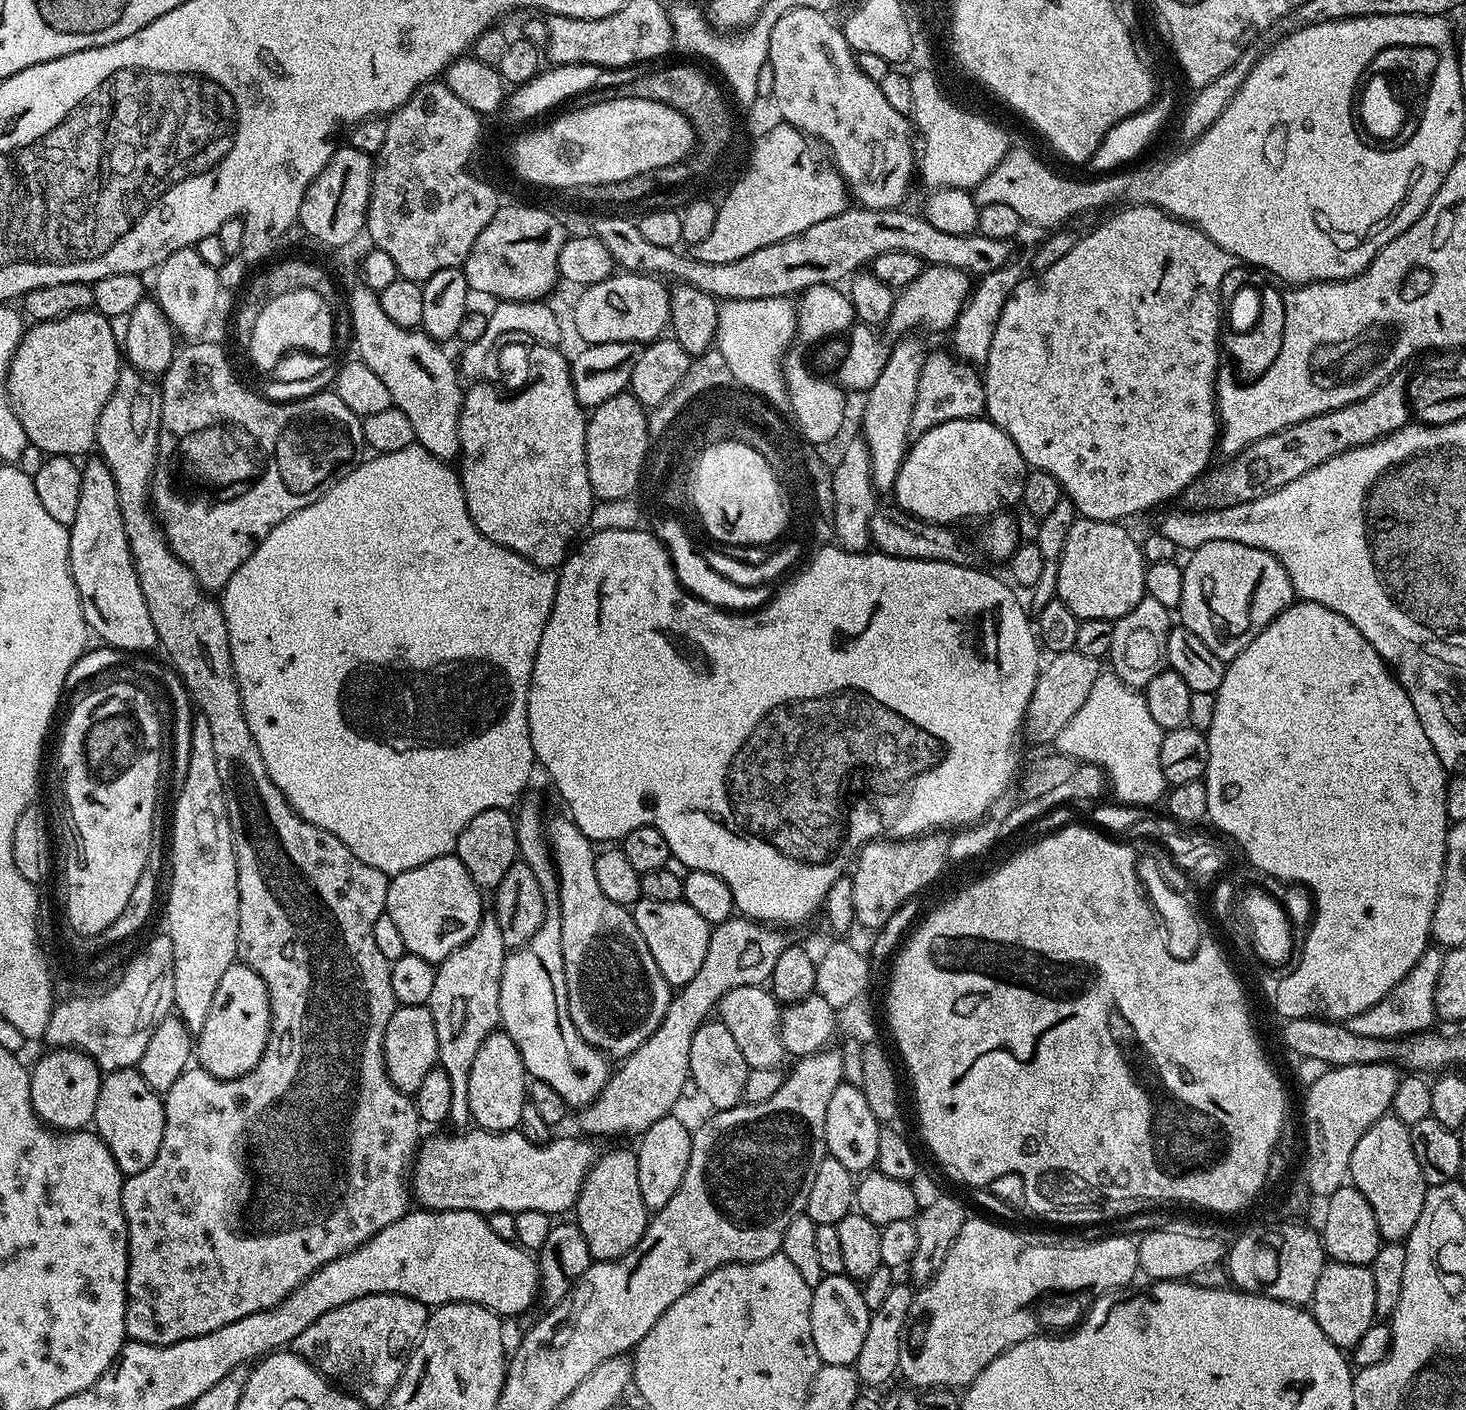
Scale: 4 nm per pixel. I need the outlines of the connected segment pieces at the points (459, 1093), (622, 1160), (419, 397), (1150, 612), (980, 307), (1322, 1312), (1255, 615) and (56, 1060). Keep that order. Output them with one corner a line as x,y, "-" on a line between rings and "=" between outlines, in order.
485,915
478,930
465,944
458,946
436,968
434,990
426,1007
434,1020
434,1030
438,1034
438,1066
446,1070
450,1078
450,1114
448,1120
464,1126
472,1120
470,1114
470,1066
474,1064
474,1054
478,1046
494,1031
500,1022
498,990
502,978
502,966
506,949
502,942
502,930
495,915
=
612,1148
609,1152
601,1151
592,1163
592,1169
582,1182
582,1190
574,1205
574,1222
582,1230
582,1238
586,1238
588,1253
593,1261
616,1260
629,1252
642,1238
648,1228
650,1210
646,1202
642,1202
642,1190
638,1186
638,1158
635,1151
629,1148
=
357,283
357,288
349,296
346,296
346,311
348,319
352,322
352,338
354,348
357,348
358,359
385,384
386,390
390,390
392,403
406,418
410,418
410,426
414,426
416,435
415,443
421,444
434,458
445,462
452,462
460,456
460,435
458,434
458,422
460,421
460,401
462,399
461,377
458,375
457,365
443,352
441,345
433,340
423,330
413,330
398,326
398,322
390,322
382,311
382,302
374,290
370,290
364,283
=
1145,595
1137,606
1114,622
1113,645
1108,662
1111,662
1109,665
1116,676
1122,678
1131,688
1137,690
1146,688
1150,681
1167,667
1166,642
1168,631
1172,627
1170,616
1171,609
=
1026,250
1026,252
1020,253
1019,251
1014,259
1005,263
998,270
987,272
979,277
950,332
954,344
952,348
959,359
978,366
987,363
990,344
993,342
998,318
1001,317
1006,299
1010,298
1010,294
1013,293
1018,282
1024,279
1027,271
1031,269
1031,264
1032,252
=
1333,1260
1325,1263
1322,1274
1318,1274
1318,1286
1314,1286
1314,1294
1310,1301
1312,1317
1322,1326
1322,1334
1334,1342
1341,1350
1351,1350
1354,1345
1370,1330
1370,1326
1377,1323
1378,1317
1374,1306
1374,1274
1366,1264
1347,1264
=
1206,542
1198,546
1195,552
1187,557
1188,564
1183,565
1182,602
1178,609
1179,623
1183,627
1194,630
1214,654
1222,661
1233,660
1276,615
1286,610
1293,603
1294,593
1290,574
1286,572
1282,562
1273,552
1267,552
1254,546
1246,546
1242,542
=
54,1048
30,1068
30,1102
43,1124
57,1132
78,1132
94,1121
102,1073
85,1052
77,1048

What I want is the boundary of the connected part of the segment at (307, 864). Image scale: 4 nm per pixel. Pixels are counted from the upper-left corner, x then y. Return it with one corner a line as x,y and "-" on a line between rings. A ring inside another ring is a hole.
121,367
118,382
106,406
102,406
102,414
98,414
94,448
99,459
103,460
110,470
110,474
114,474
114,486
118,486
118,506
122,510
126,538
132,551
132,561
136,563
138,582
142,586
142,598
146,598
146,610
150,610
150,622
154,622
159,647
161,649
164,647
164,652
172,659
177,674
184,679
184,684
188,687
193,702
196,703
195,707
202,714
206,714
206,722
210,722
210,734
214,737
214,759
218,766
218,778
222,778
222,790
226,798
226,810
238,870
236,959
250,970
254,970
254,974
258,974
258,978
262,978
262,982
266,984
272,1015
266,1050
258,1066
254,1066
254,1070
233,1080
219,1080
202,1067
189,1066
178,1078
178,1082
174,1082
174,1086
170,1086
170,1090
163,1093
164,1129
162,1146
158,1146
158,1158
154,1158
154,1162
150,1162
146,1170
127,1177
122,1186
122,1210
126,1218
128,1235
126,1336
128,1340
137,1340
143,1344
170,1346
183,1340
205,1336
214,1330
222,1330
222,1326
230,1326
230,1322
238,1322
246,1318
246,1314
258,1314
265,1312
267,1308
278,1306
303,1280
310,1278
310,1274
326,1266
326,1262
334,1262
334,1258
353,1252
355,1248
374,1238
378,1230
390,1226
390,1222
398,1222
398,1218
402,1218
410,1208
410,1165
422,1140
422,1135
420,1136
422,1121
420,1115
416,1113
413,1097
397,1090
384,1069
382,1038
398,1005
390,986
392,965
389,960
382,958
382,953
374,943
374,922
378,922
378,918
385,915
384,903
390,878
382,870
374,870
374,866
366,866
366,862
362,862
362,858
354,855
341,840
334,838
334,834
303,820
293,810
292,804
282,794
282,790
274,786
266,770
266,762
262,762
262,754
258,754
258,742
254,742
254,734
250,734
250,726
246,726
242,698
230,654
230,638
224,621
223,607
217,601
216,604
212,601
215,599
201,586
198,578
194,578
190,566
186,566
186,562
182,562
172,553
172,547
164,537
164,530
150,507
150,489
152,476
156,473
161,422
162,398
159,387
137,368

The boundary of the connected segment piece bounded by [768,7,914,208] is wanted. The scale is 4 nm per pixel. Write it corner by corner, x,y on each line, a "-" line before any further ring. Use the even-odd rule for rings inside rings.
796,7
794,10
787,11
782,14
782,18
778,18
778,22
774,22
774,30
770,30
770,50
768,51
768,64
774,66
774,90
771,99
776,100
776,108
780,111
779,119
783,123
794,126
804,133
805,137
811,138
813,141
821,140
826,147
832,151
830,155
831,163
834,165
840,177
848,186
851,199
855,201
861,208
899,208
905,202
908,196
908,187
912,184
912,140
914,135
913,125
910,123
909,117
898,110
894,110
880,89
879,83
872,81
866,76
856,64
856,56
852,51
852,47
846,42
843,31
831,20
828,12
820,12
812,7

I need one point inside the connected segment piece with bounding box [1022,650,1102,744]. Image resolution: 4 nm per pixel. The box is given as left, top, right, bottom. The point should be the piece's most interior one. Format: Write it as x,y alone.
1064,683

